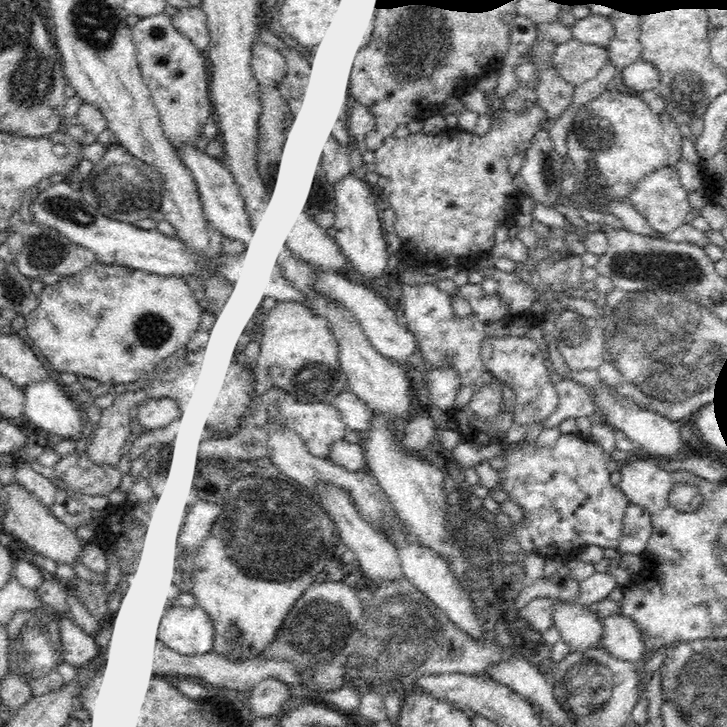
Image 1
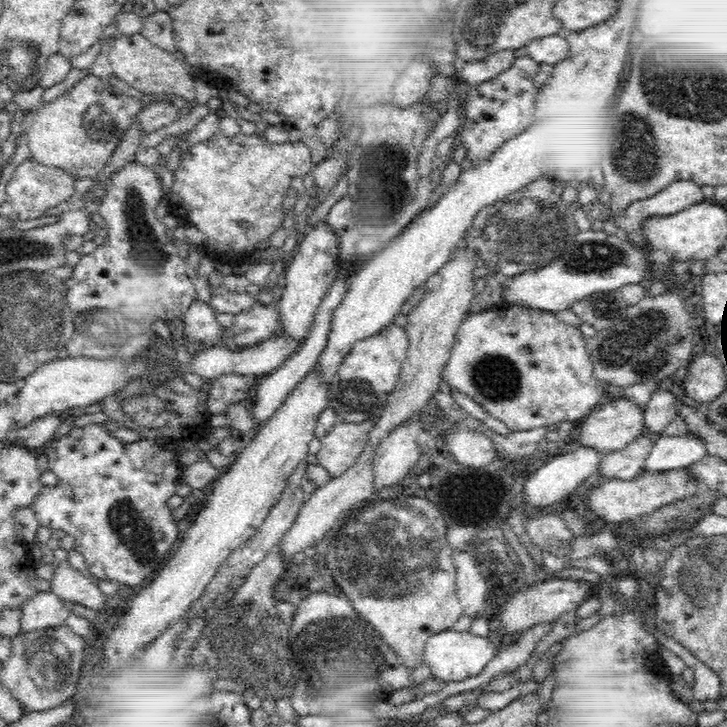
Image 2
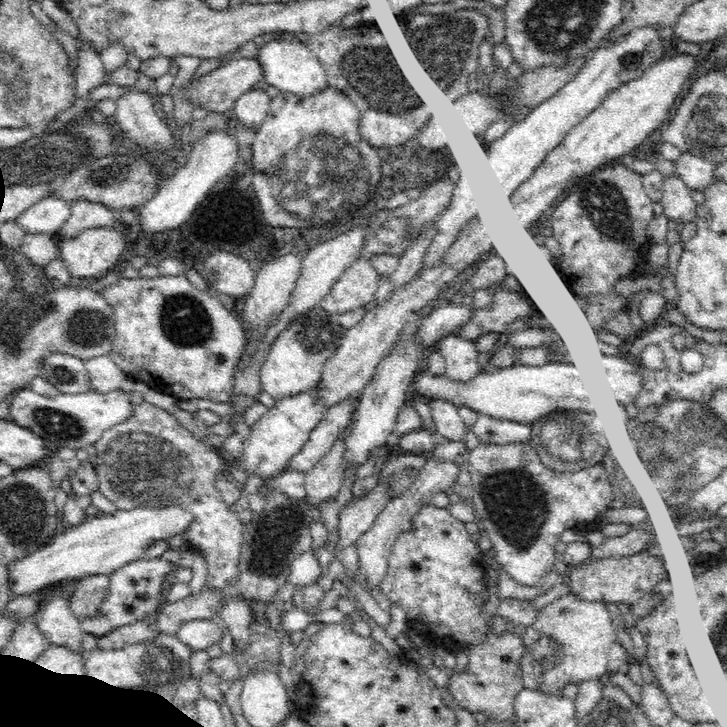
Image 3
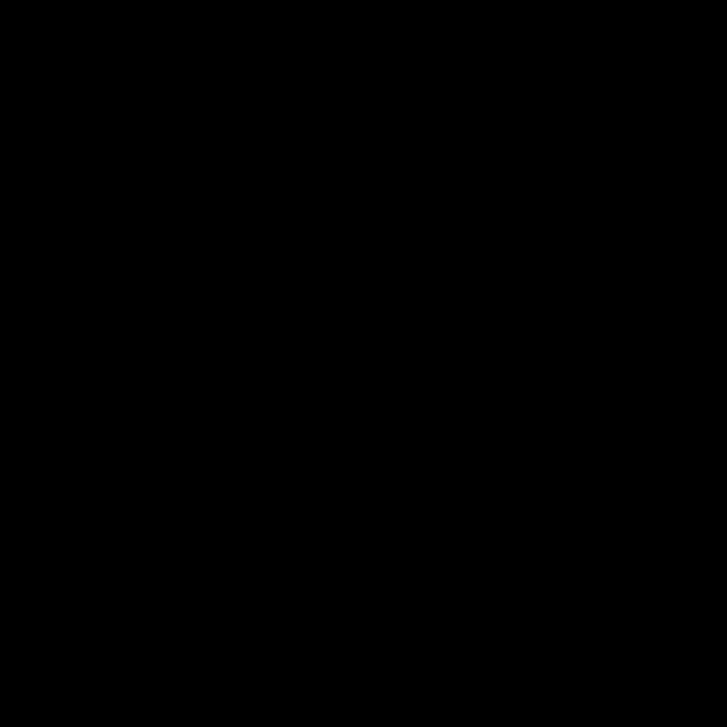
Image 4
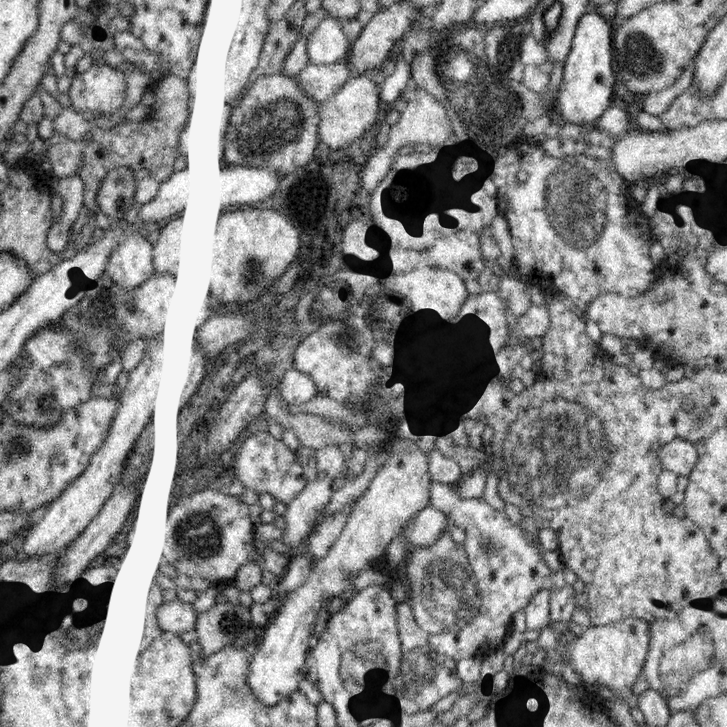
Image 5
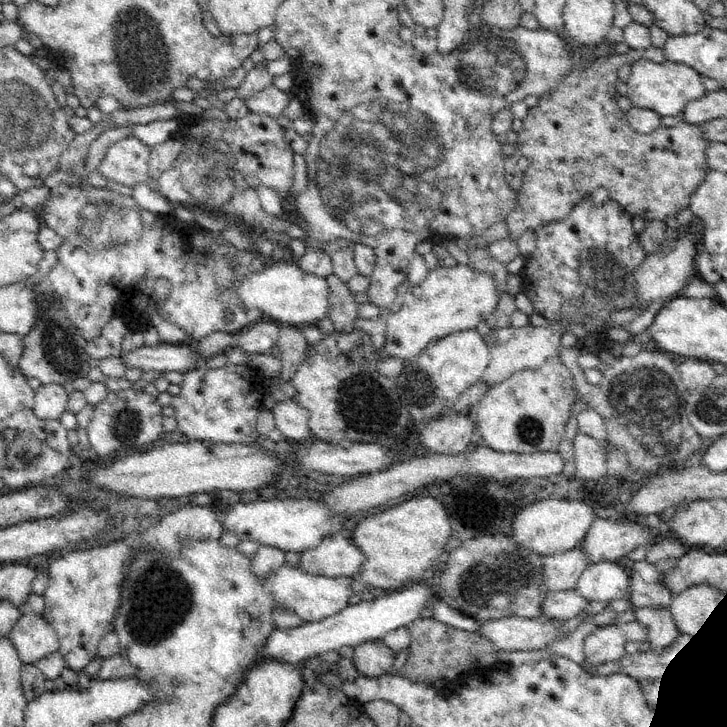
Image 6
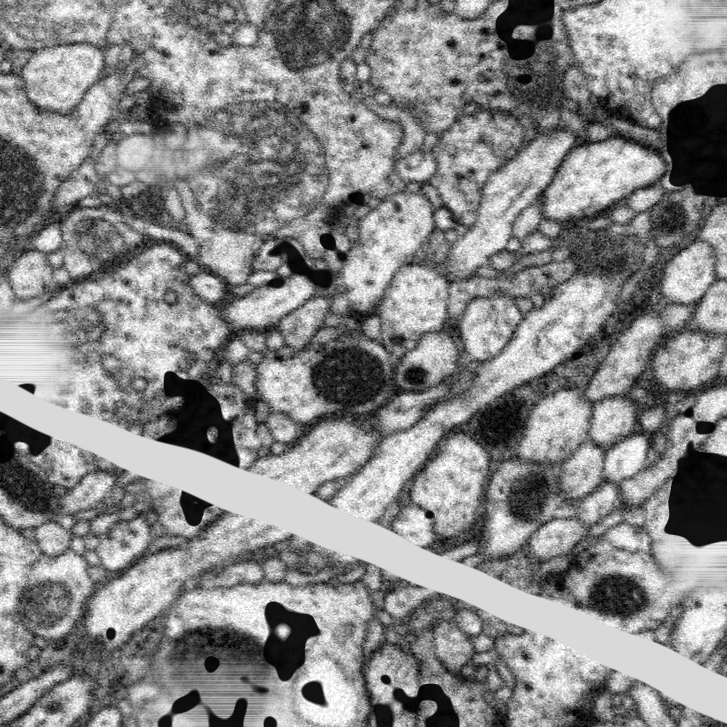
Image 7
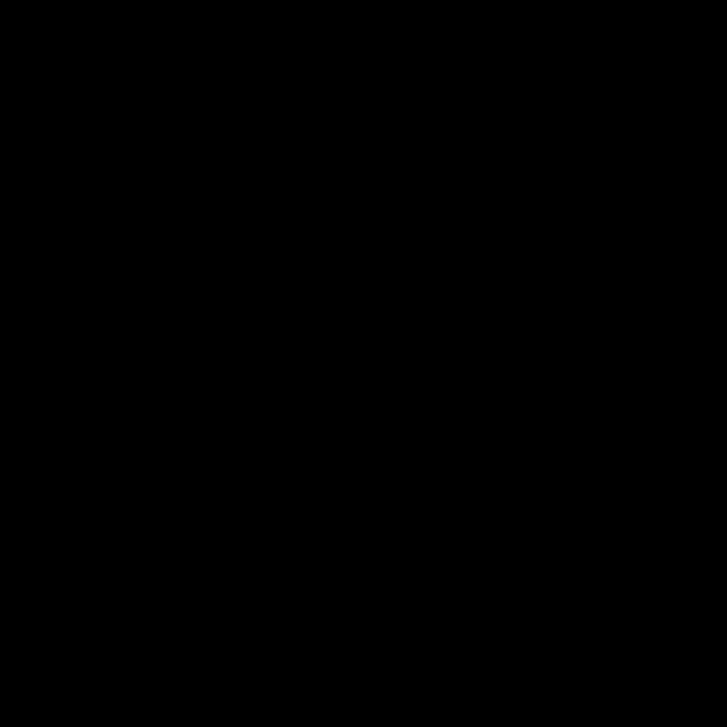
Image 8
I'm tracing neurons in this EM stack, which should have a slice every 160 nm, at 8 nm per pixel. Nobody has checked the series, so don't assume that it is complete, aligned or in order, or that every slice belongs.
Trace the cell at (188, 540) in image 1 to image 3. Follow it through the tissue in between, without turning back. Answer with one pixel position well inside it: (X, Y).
(251, 107)

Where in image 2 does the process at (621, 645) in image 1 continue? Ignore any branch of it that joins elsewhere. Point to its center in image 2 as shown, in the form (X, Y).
(45, 610)

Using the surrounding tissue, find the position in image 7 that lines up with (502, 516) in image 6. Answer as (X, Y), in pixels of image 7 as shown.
(520, 425)

